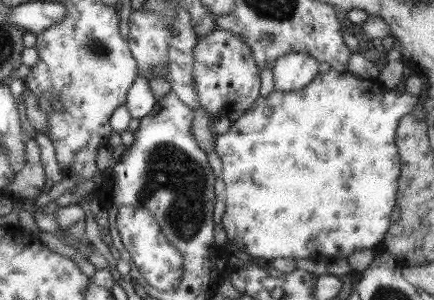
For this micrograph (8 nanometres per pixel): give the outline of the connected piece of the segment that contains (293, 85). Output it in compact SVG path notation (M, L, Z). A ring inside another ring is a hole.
M290 52L276 60L272 66L273 90L277 92L298 92L306 88L318 75L316 58L300 52Z

